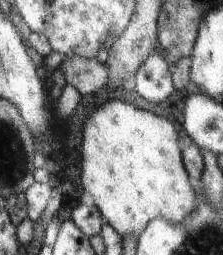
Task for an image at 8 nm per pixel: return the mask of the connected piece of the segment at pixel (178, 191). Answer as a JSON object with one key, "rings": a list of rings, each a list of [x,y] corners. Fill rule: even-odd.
{"rings":[[[112,100],[98,108],[82,126],[84,126],[81,144],[84,168],[80,173],[82,187],[92,194],[104,222],[114,228],[122,238],[128,236],[136,238],[142,235],[148,224],[158,217],[180,223],[192,210],[196,210],[197,192],[192,190],[191,180],[188,180],[189,174],[186,174],[182,166],[178,134],[166,118],[140,110],[134,107],[132,102]]]}

